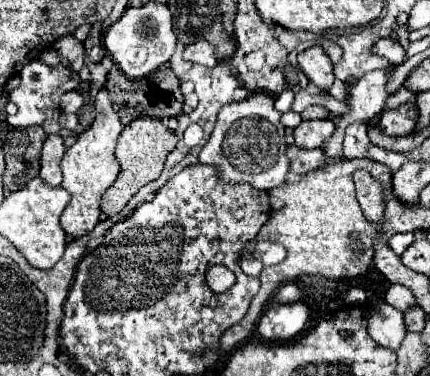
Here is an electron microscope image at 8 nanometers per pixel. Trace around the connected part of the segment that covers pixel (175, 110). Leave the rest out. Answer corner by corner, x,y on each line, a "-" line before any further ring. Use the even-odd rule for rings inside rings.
114,65
112,71
108,73
106,89
110,93
112,107
114,107
114,111
118,113
118,117
124,125
128,125
136,117
146,117
148,115
148,117
164,119
164,117
176,117
176,115
182,113
180,81
170,67
160,67
160,69
156,69
156,73
150,73
148,77
142,77
142,79
128,79

